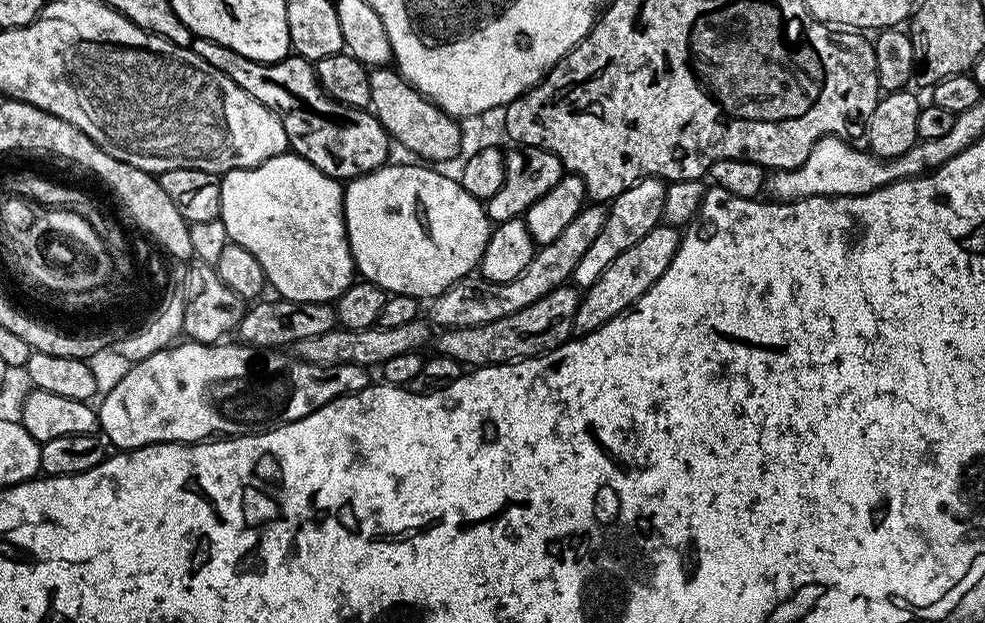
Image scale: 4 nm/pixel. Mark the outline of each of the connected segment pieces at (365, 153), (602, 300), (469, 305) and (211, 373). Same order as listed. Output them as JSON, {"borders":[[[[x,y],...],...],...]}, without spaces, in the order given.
{"borders":[[[[193,39],[192,52],[210,62],[214,70],[222,70],[226,78],[233,80],[246,94],[250,94],[262,106],[266,106],[282,122],[286,130],[289,149],[295,155],[310,162],[331,180],[347,182],[364,176],[389,163],[388,132],[371,111],[351,108],[330,98],[316,80],[316,69],[303,56],[289,54],[285,60],[273,64],[259,64],[257,60],[238,54],[213,40]]],[[[661,222],[654,230],[650,230],[650,234],[646,234],[646,238],[634,242],[630,250],[622,250],[622,254],[618,254],[618,258],[614,258],[614,262],[610,262],[610,266],[602,270],[597,280],[589,288],[583,289],[580,305],[572,319],[573,333],[598,330],[615,316],[628,311],[633,302],[642,298],[642,294],[646,294],[646,290],[650,290],[650,286],[654,286],[654,282],[658,282],[658,278],[666,274],[680,245],[681,235],[681,229]]],[[[589,203],[576,215],[574,222],[570,222],[570,226],[566,226],[566,230],[562,230],[562,234],[554,238],[554,242],[537,247],[530,266],[526,266],[526,270],[522,270],[518,278],[510,282],[491,284],[479,274],[465,276],[457,284],[450,285],[442,294],[431,297],[429,304],[432,305],[426,313],[427,319],[435,327],[437,324],[437,329],[440,330],[469,328],[479,324],[489,324],[498,318],[506,318],[510,314],[518,314],[518,310],[526,310],[526,306],[538,302],[538,298],[550,294],[556,288],[565,287],[571,281],[572,272],[576,269],[582,254],[590,250],[590,242],[598,238],[607,217],[608,210],[603,203]]],[[[177,342],[171,348],[163,348],[158,354],[150,354],[150,358],[135,361],[129,367],[132,369],[98,404],[98,428],[103,439],[111,447],[113,444],[113,449],[127,450],[147,444],[195,444],[209,438],[251,436],[257,432],[267,432],[278,424],[306,418],[306,414],[326,406],[337,396],[361,392],[370,384],[369,369],[357,364],[314,366],[296,359],[292,354],[283,356],[285,353],[280,350],[268,350],[261,354],[243,342],[228,343]]]]}

